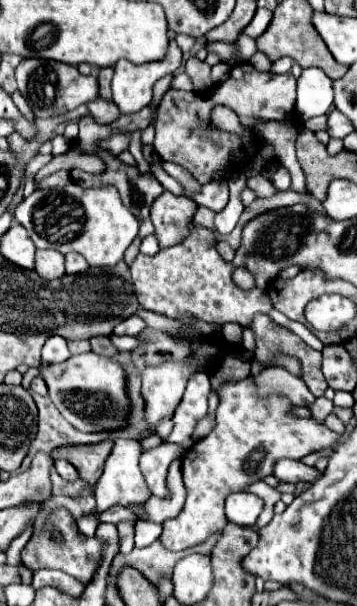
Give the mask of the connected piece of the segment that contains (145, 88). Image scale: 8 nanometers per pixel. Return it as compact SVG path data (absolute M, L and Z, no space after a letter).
M170 40L170 48L164 60L150 64L132 64L120 60L114 66L112 94L114 102L122 114L132 114L142 110L152 102L152 86L168 74L174 74L182 62L182 52L176 40Z

